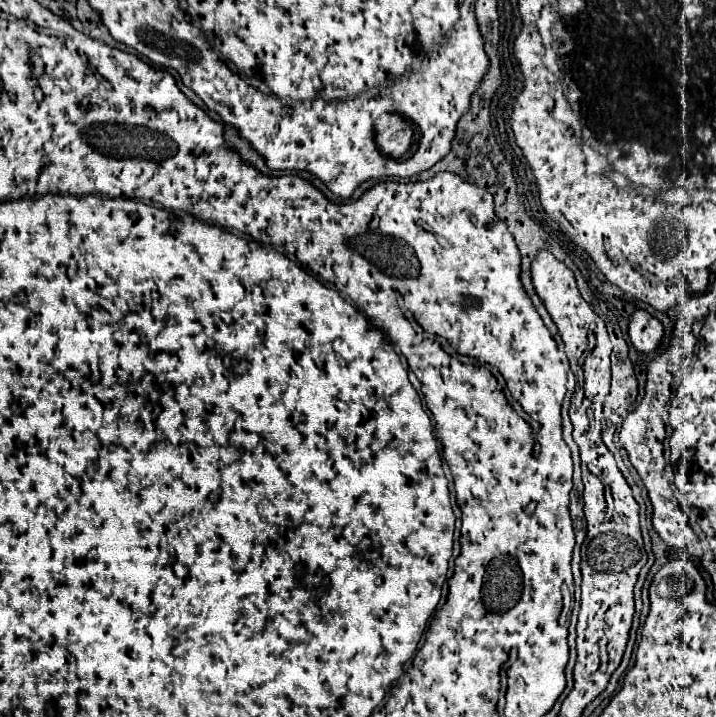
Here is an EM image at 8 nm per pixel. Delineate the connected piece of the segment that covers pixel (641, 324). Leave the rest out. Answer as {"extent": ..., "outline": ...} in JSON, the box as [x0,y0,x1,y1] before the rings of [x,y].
{"extent":[629,311,663,353],"outline":[[[635,311],[629,323],[629,339],[639,353],[653,353],[661,345],[663,327],[647,311]]]}

